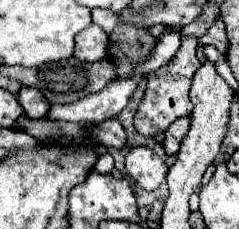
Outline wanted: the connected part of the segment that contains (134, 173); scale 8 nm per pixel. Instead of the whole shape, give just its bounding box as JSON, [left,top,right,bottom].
[125,146,177,190]

